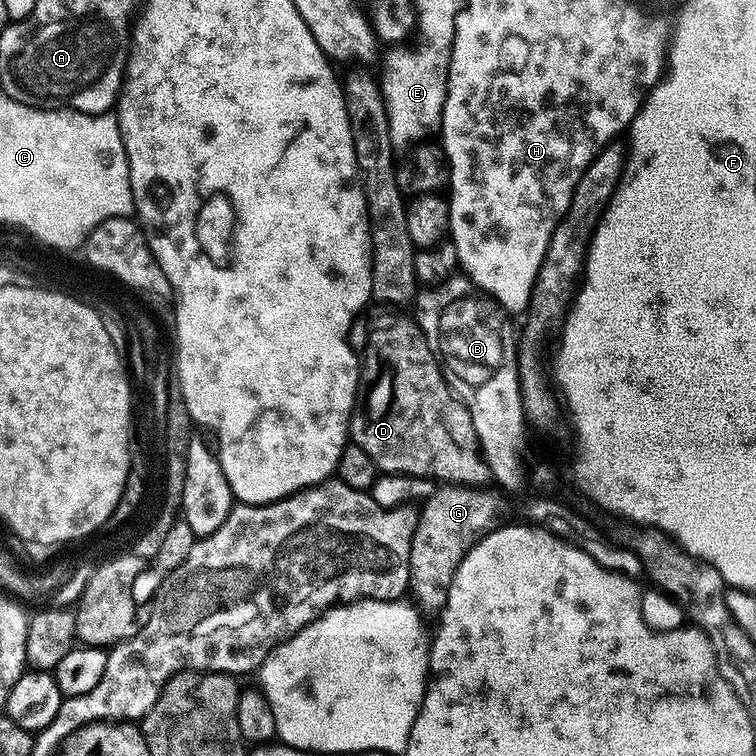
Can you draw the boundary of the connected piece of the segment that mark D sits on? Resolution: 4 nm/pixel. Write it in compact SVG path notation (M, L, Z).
M412 318L407 320L396 320L393 324L388 324L385 328L380 328L368 340L368 353L363 353L362 367L360 370L360 391L356 398L356 408L352 411L352 422L350 425L350 440L351 443L361 447L373 459L377 469L381 473L391 474L397 472L398 474L406 474L407 476L426 476L430 480L443 482L448 486L471 486L476 489L483 489L484 483L489 483L492 480L492 472L488 468L488 464L484 461L484 455L480 453L480 443L476 437L476 431L472 425L472 419L468 413L467 404L456 400L452 397L453 389L450 387L448 381L445 379L445 371L438 359L437 353L432 351L427 345L426 338L422 330Z

